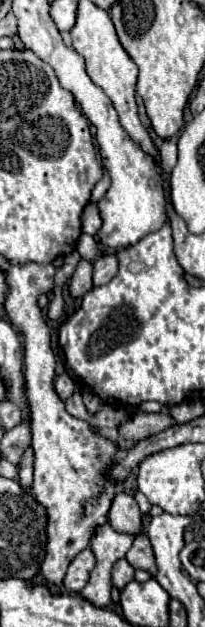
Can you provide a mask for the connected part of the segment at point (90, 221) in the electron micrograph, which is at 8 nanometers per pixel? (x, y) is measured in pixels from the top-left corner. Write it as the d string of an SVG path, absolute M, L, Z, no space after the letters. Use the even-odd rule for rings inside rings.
M90 203L90 205L84 209L84 213L82 213L82 233L96 235L98 229L100 229L100 225L102 225L102 219L100 219L100 215L98 215L98 211L96 211L96 205Z

